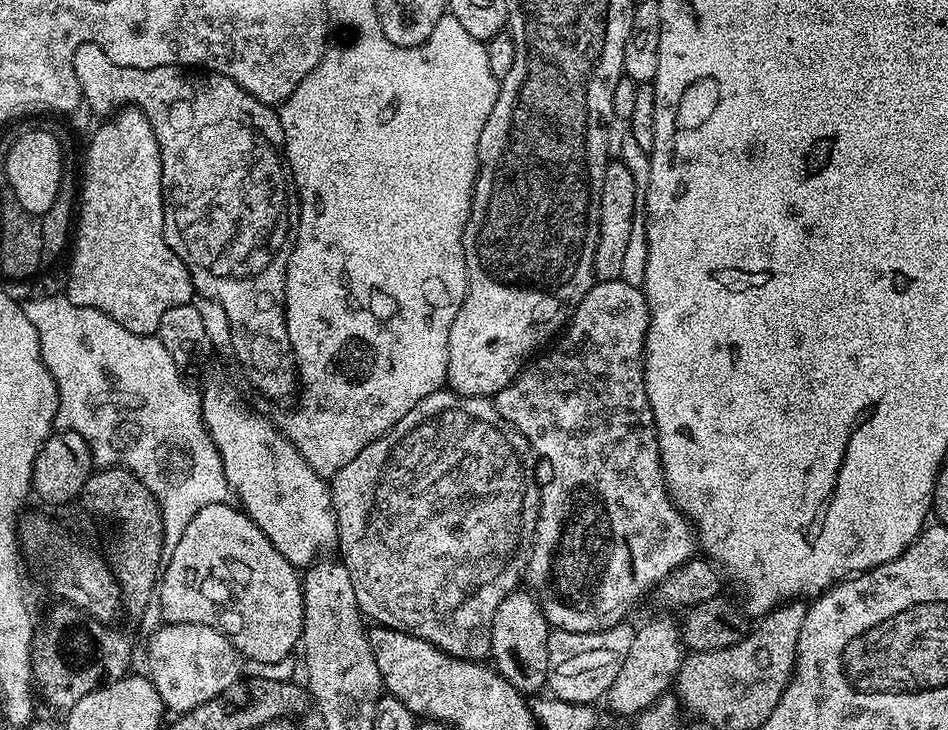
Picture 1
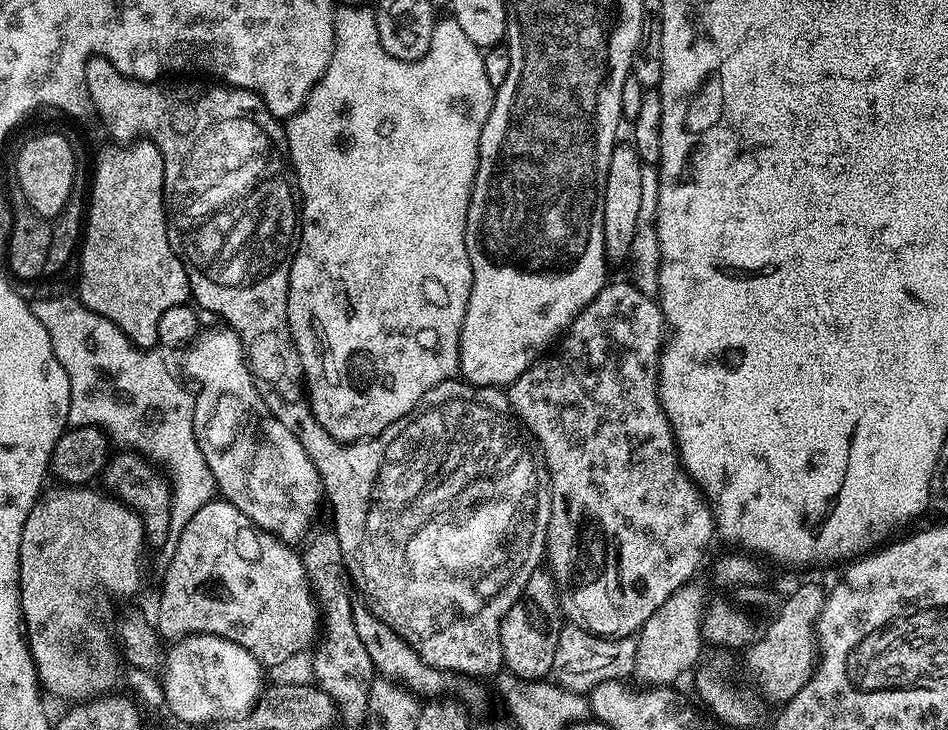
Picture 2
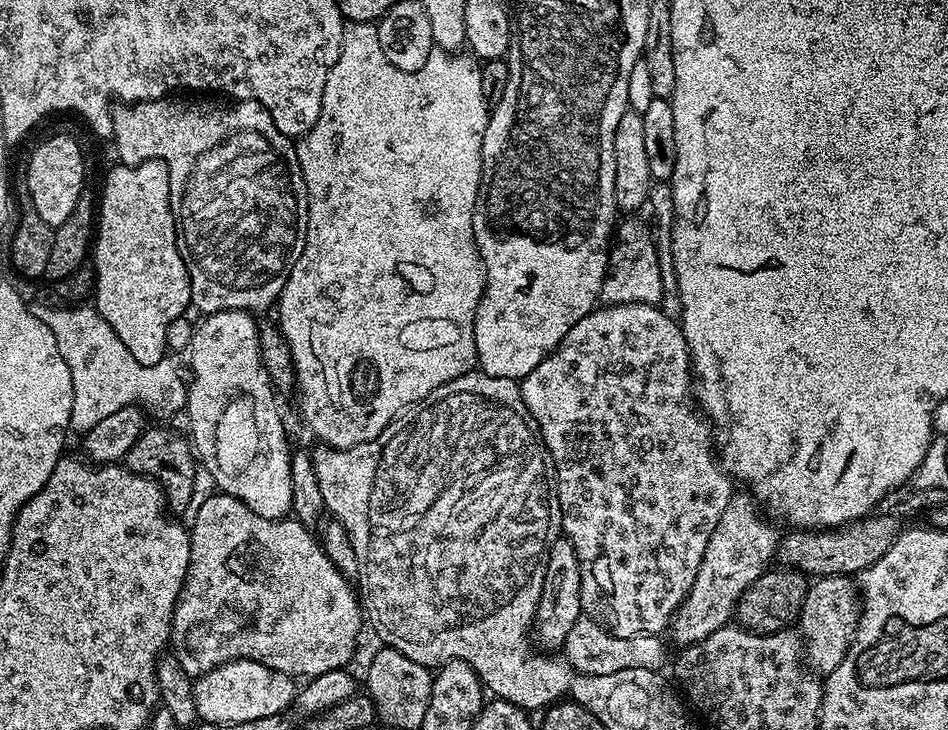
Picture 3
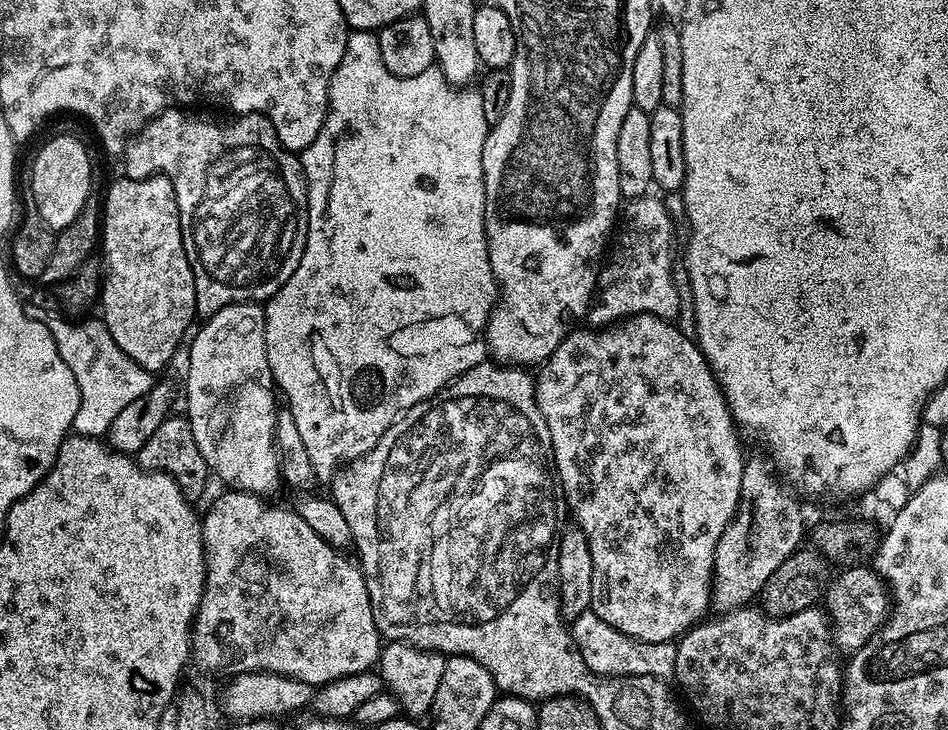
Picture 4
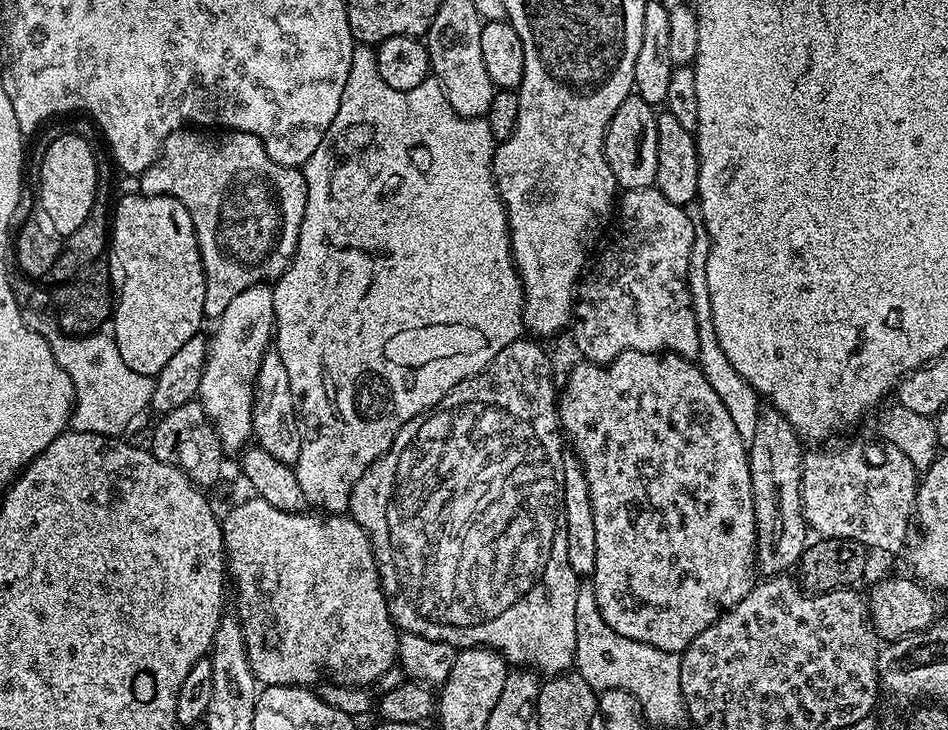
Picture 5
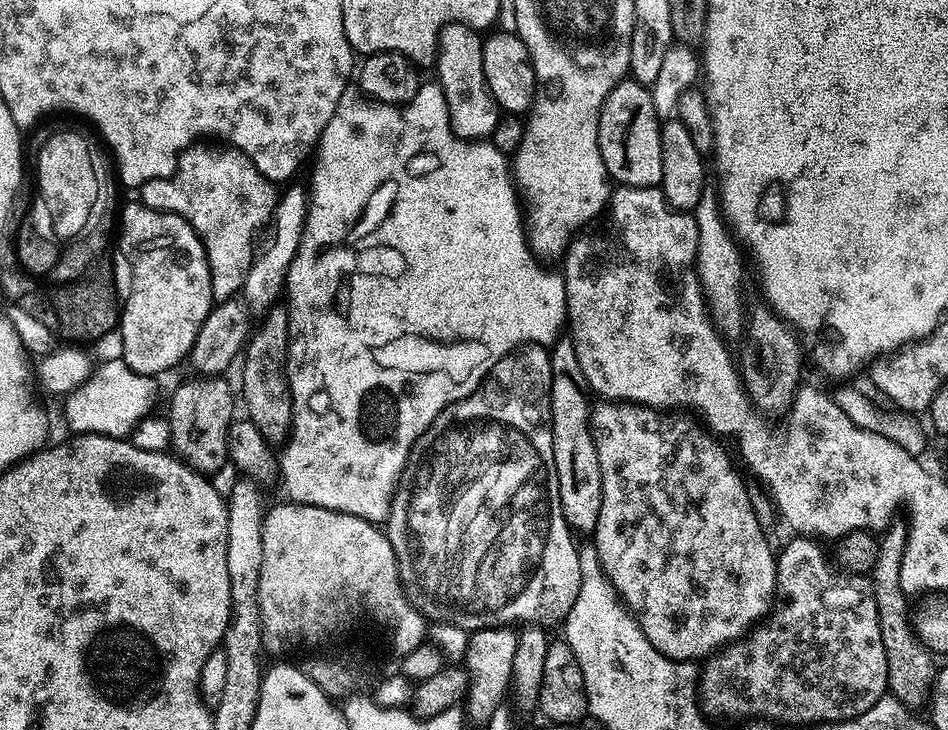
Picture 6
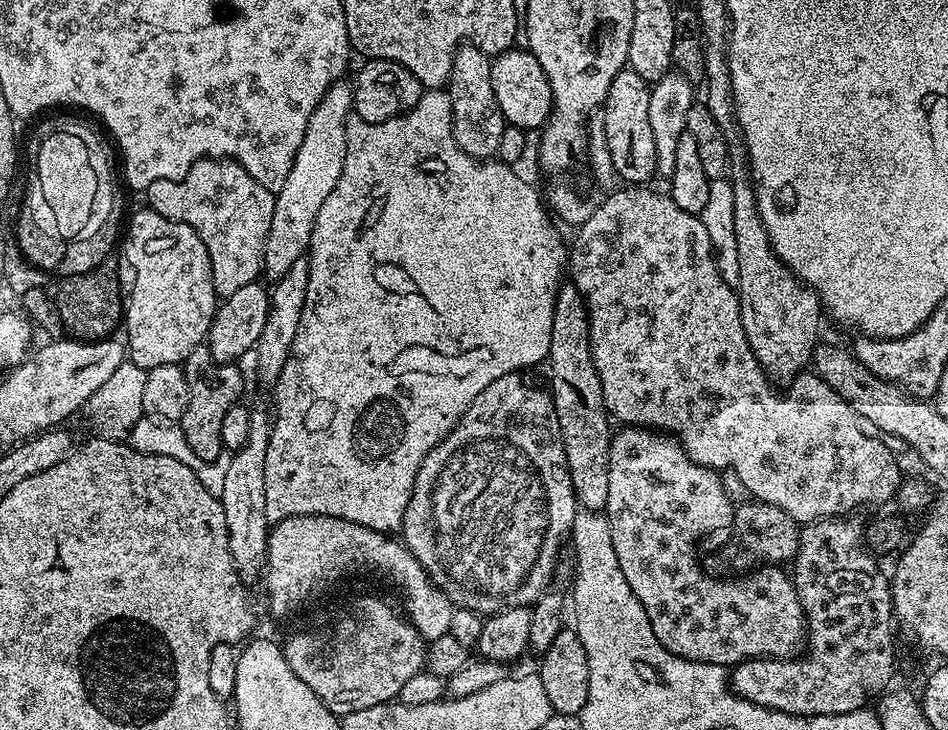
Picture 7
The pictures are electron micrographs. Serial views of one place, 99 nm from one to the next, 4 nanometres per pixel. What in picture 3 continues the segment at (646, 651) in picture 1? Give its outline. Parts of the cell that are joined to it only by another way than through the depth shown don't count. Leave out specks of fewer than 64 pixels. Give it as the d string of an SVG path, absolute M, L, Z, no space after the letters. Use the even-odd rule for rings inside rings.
M747 490L733 491L726 510L722 510L722 518L718 518L718 526L714 526L714 530L710 534L710 542L706 542L706 554L702 554L702 562L698 566L698 578L694 578L694 586L690 588L686 598L680 604L680 609L671 618L670 633L672 632L672 640L678 644L677 646L702 642L706 638L710 638L710 634L714 634L714 630L725 627L733 619L736 604L742 598L744 591L764 572L769 571L770 565L773 563L776 548L780 544L782 536L781 533L776 533L772 527L774 527L773 521L762 515L761 505L751 492Z

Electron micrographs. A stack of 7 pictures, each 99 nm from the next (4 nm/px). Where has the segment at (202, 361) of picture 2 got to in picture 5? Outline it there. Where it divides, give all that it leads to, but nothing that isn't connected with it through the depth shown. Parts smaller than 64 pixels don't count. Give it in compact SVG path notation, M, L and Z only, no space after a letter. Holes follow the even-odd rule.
M263 283L250 286L250 290L242 290L242 294L226 306L217 324L220 325L216 333L208 340L208 356L204 360L198 399L218 434L220 445L225 453L232 454L249 447L253 439L252 407L256 375L265 352L269 351L276 326L272 288Z

